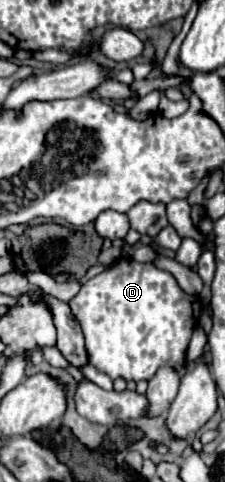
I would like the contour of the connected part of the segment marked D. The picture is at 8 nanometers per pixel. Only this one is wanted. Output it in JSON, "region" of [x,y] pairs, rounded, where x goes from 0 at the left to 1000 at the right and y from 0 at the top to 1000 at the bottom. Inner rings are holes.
{"region":[[[560,533],[533,537],[507,550],[507,558],[391,579],[356,595],[347,612],[311,624],[311,641],[364,678],[400,757],[471,774],[489,786],[533,782],[551,790],[613,795],[684,782],[684,774],[720,757],[756,757],[773,766],[836,757],[827,724],[836,724],[853,687],[880,674],[889,620],[871,612],[818,608],[764,566],[711,562],[676,546],[613,546]]]}

